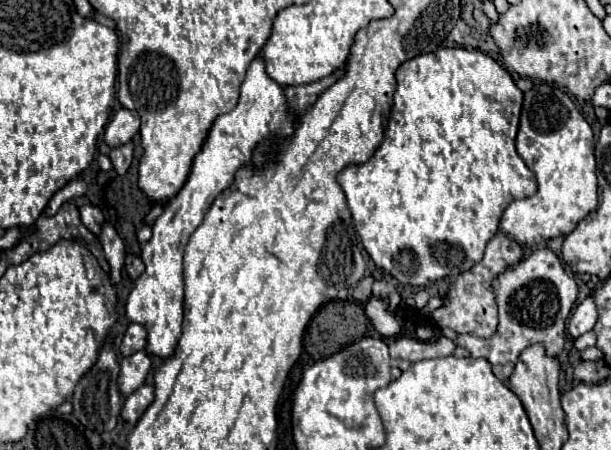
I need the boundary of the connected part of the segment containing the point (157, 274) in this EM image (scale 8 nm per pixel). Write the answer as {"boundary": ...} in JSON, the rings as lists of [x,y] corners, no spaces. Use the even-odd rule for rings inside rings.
{"boundary":[[[261,56],[253,60],[247,70],[247,76],[239,90],[239,100],[233,112],[223,114],[215,120],[209,136],[203,144],[203,150],[195,156],[191,174],[179,194],[167,202],[163,214],[153,224],[153,236],[143,246],[141,258],[145,264],[143,274],[137,278],[125,312],[127,318],[135,324],[141,324],[147,330],[147,346],[145,350],[151,356],[171,358],[181,338],[181,322],[183,322],[183,252],[191,238],[191,234],[203,222],[203,216],[211,208],[217,194],[221,194],[231,182],[237,168],[245,166],[251,160],[253,148],[267,138],[287,138],[293,134],[295,116],[289,114],[285,104],[283,88],[273,82],[267,72]]]}

